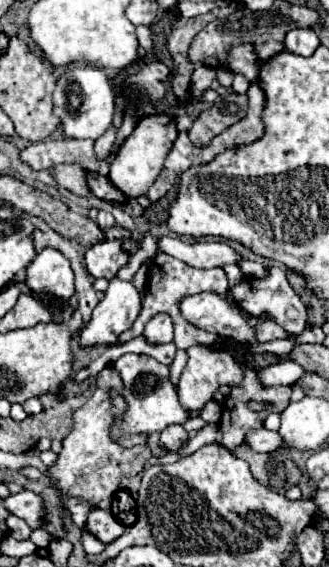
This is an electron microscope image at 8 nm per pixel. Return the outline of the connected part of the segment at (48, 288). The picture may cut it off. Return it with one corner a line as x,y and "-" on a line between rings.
45,248
33,258
25,272
25,284
31,292
49,294
63,302
69,300
75,292
69,260
53,248

